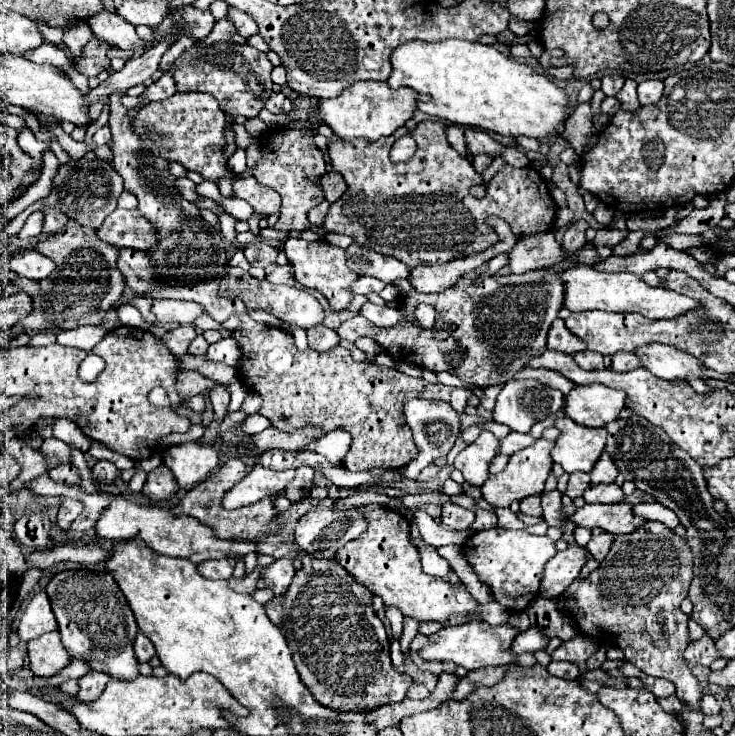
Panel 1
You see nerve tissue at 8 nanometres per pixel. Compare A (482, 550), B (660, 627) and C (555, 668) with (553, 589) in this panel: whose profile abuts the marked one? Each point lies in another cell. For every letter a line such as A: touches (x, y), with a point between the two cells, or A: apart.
A: touches (543, 573)
B: touches (568, 587)
C: apart

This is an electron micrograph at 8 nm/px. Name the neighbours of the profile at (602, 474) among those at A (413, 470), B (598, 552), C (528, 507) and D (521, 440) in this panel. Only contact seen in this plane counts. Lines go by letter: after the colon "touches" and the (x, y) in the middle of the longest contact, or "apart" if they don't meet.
A: apart
B: apart
C: apart
D: apart

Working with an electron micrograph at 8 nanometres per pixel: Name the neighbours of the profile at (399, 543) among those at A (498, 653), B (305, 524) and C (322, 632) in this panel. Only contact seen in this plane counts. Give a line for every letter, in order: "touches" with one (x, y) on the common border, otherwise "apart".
A: touches (458, 624)
B: touches (358, 535)
C: touches (353, 576)

